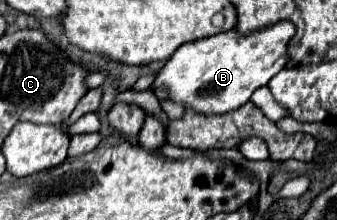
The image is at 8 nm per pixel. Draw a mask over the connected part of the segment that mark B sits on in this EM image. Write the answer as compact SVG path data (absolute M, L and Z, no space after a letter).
M282 20L282 22L276 22L268 28L264 28L264 30L256 30L254 34L240 34L238 30L230 30L230 32L220 32L220 34L208 36L202 40L188 42L172 54L168 64L156 76L152 88L166 86L172 102L180 102L184 106L190 106L200 114L226 114L226 112L236 110L238 106L246 104L256 88L266 86L286 66L288 42L292 40L294 34L296 34L296 28L292 26L292 22Z

